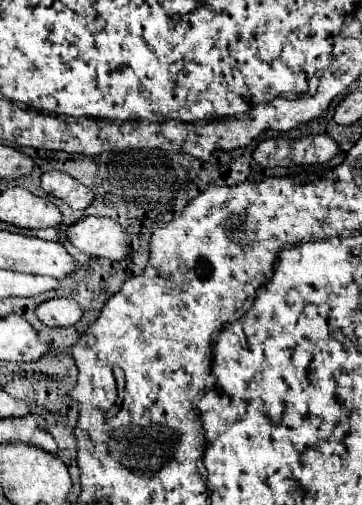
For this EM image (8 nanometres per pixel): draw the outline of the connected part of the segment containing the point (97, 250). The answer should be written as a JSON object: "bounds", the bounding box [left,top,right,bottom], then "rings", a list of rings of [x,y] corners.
{"bounds":[67,217,129,261],"rings":[[[83,217],[67,227],[67,239],[85,255],[123,261],[129,255],[127,235],[109,217]]]}

